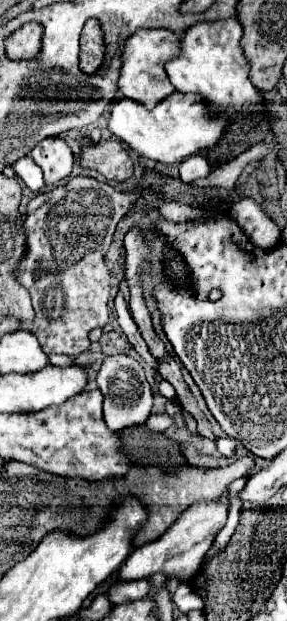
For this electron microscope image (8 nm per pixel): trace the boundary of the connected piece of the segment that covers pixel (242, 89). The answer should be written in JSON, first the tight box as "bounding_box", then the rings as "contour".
{"bounding_box":[165,16,265,114],"contour":[[[237,16],[227,20],[211,20],[203,24],[199,22],[197,26],[191,26],[181,40],[179,56],[165,64],[165,72],[171,84],[179,92],[197,92],[205,96],[209,108],[215,112],[223,112],[223,110],[233,110],[235,114],[241,114],[245,110],[263,112],[265,102],[259,90],[251,86],[251,80],[247,76],[249,62],[245,60],[239,44],[241,36],[243,36],[243,28]]]}

